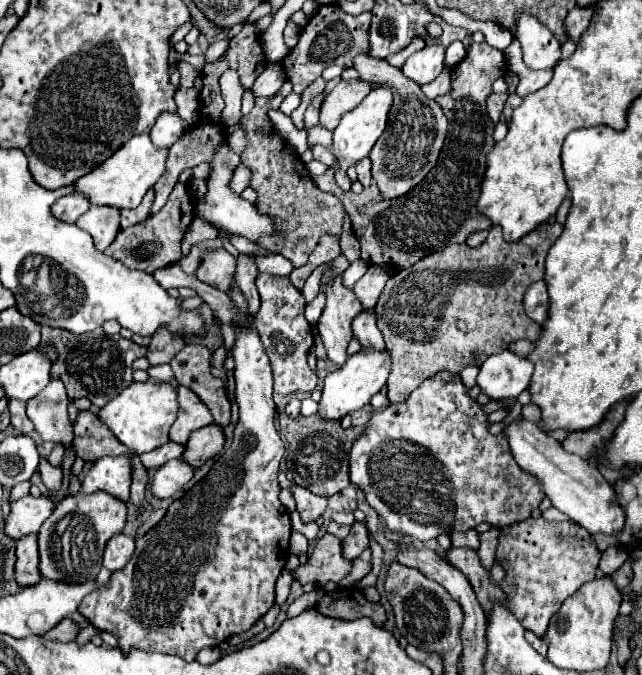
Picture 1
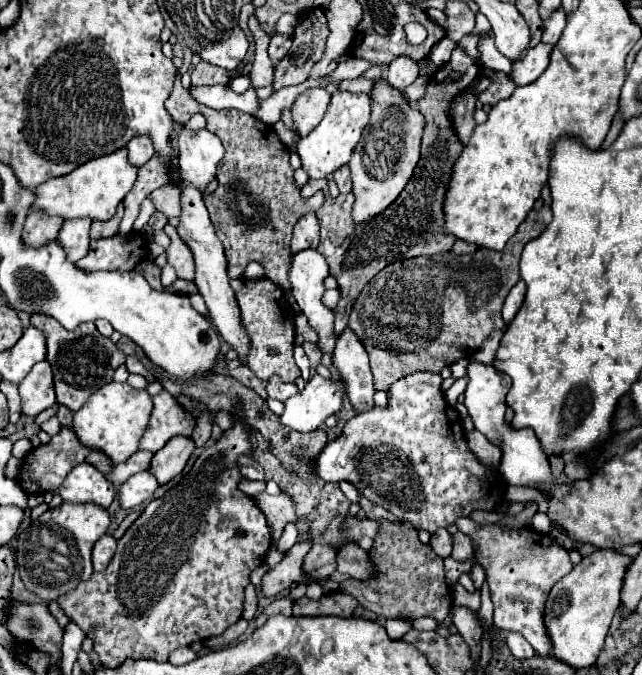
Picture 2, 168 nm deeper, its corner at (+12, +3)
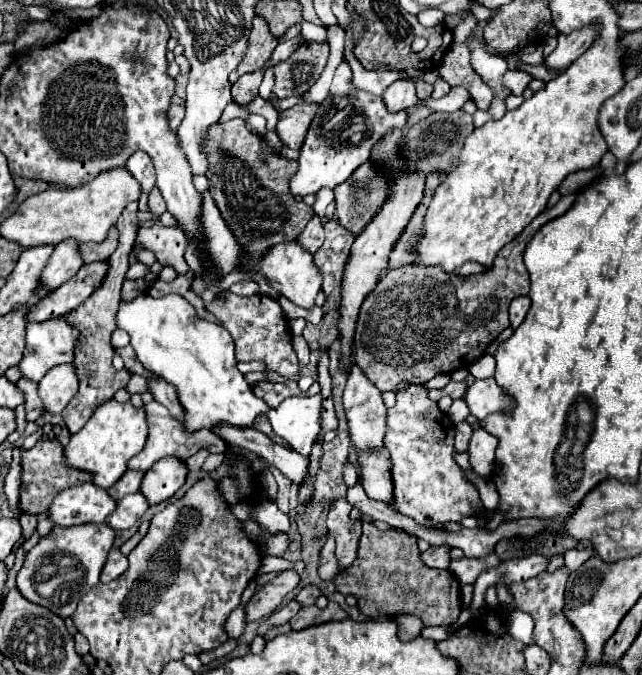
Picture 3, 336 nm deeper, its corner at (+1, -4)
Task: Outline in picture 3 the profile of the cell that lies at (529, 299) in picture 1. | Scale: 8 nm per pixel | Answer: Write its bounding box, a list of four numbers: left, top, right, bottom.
[509,297,529,329]

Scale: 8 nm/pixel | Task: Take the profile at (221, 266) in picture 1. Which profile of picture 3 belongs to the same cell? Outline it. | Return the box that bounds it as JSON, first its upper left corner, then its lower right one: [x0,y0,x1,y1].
[135,225,189,273]

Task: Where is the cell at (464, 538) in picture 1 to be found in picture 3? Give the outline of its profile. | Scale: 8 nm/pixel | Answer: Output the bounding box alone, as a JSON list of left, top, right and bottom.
[423,547,451,569]

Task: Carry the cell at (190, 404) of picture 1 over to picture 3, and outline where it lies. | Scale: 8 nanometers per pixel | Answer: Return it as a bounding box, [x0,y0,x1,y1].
[129,401,227,471]

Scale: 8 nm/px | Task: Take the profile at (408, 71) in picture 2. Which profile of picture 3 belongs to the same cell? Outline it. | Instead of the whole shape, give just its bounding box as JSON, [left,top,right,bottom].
[383,79,417,113]

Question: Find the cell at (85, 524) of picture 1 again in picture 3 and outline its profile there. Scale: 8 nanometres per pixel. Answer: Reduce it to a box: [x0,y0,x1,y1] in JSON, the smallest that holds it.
[17,523,115,619]

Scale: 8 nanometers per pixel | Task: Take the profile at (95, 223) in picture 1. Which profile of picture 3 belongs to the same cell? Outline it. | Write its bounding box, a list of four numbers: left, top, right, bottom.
[39,241,83,289]

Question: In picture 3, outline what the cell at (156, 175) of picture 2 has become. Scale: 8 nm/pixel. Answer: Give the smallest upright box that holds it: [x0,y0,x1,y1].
[63,203,139,433]

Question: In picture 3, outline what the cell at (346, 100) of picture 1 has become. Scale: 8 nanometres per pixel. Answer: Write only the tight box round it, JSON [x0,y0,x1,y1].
[275,103,317,149]

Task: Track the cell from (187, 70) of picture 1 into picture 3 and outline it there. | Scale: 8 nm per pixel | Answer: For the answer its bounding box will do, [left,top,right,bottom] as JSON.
[205,119,315,265]

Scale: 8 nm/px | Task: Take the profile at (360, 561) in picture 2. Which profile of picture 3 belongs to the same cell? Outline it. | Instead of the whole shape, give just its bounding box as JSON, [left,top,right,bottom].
[317,535,339,581]

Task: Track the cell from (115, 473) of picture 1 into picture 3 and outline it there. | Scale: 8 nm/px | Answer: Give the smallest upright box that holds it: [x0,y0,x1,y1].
[47,483,115,527]

